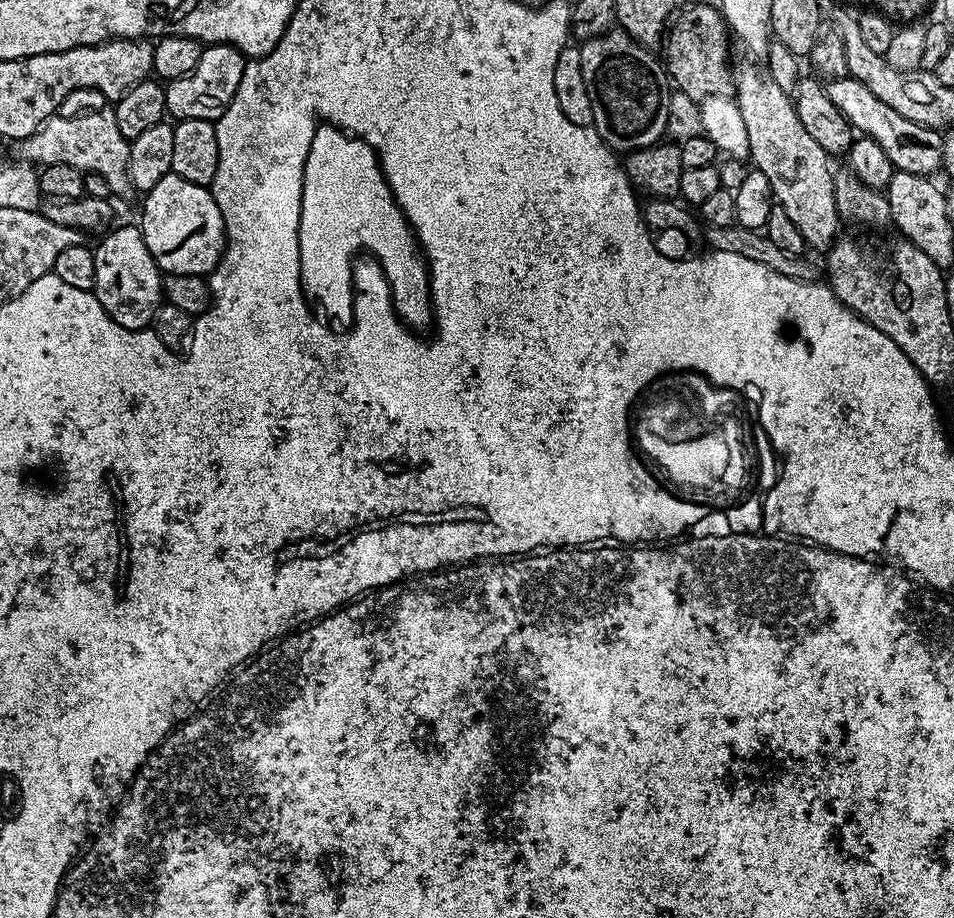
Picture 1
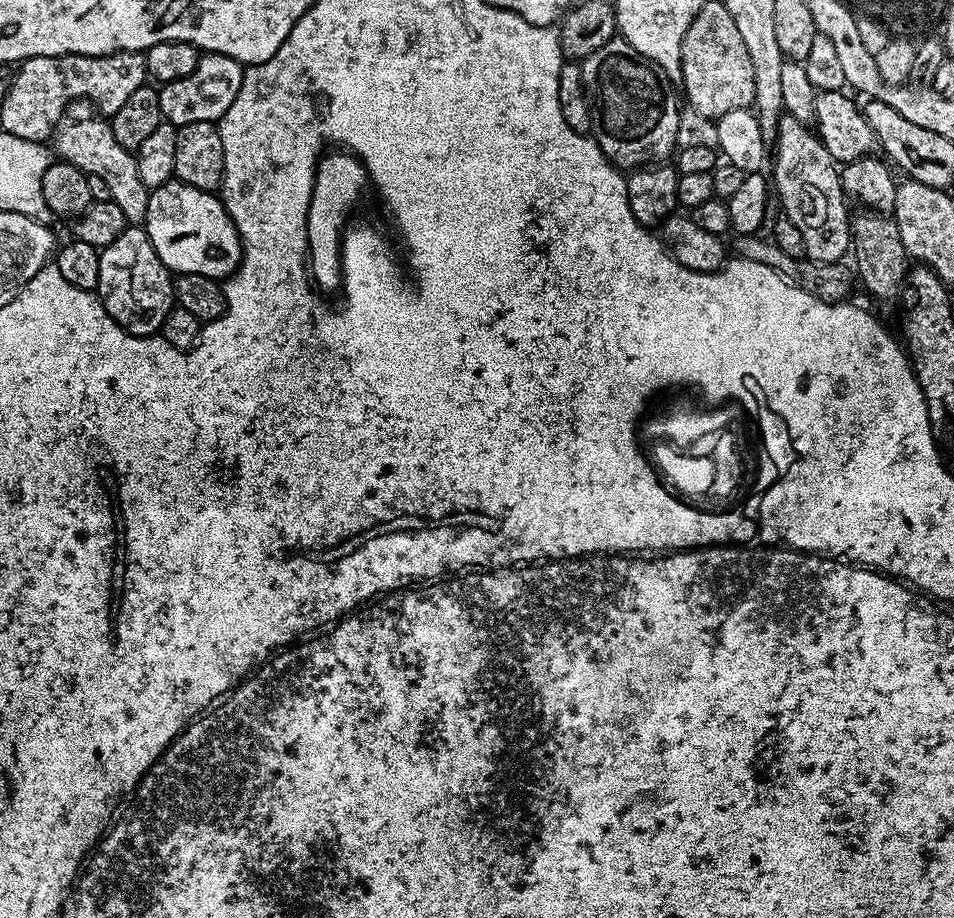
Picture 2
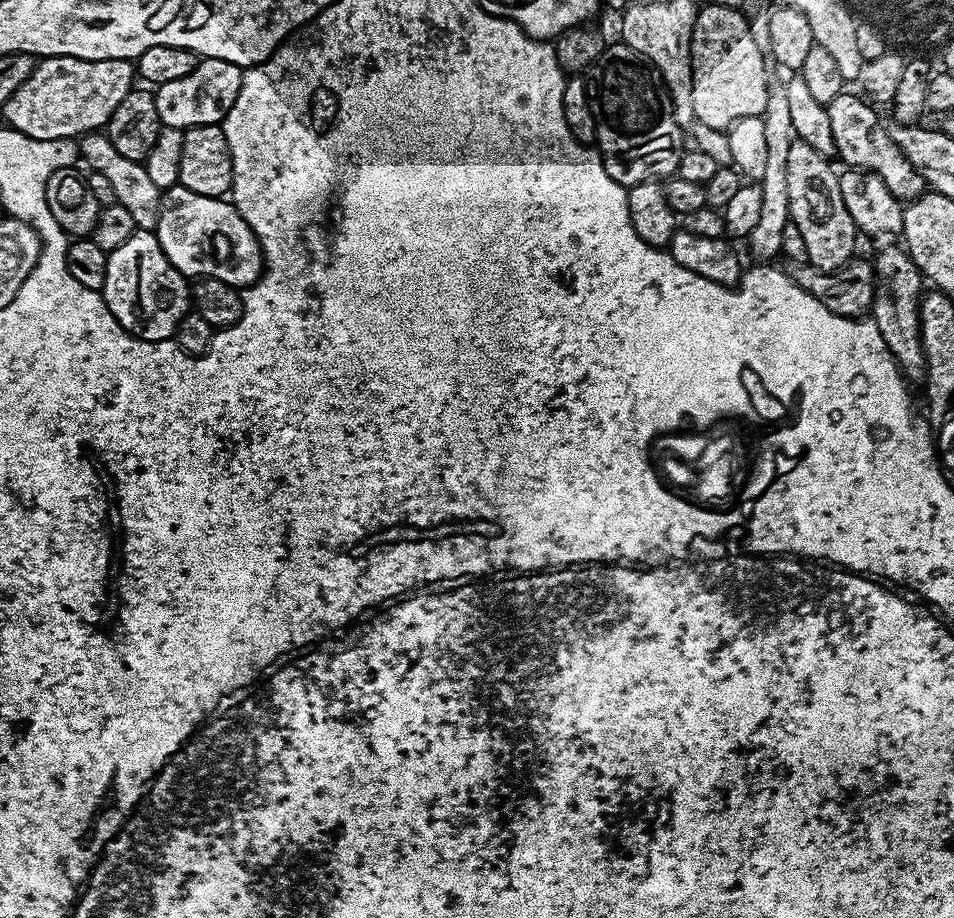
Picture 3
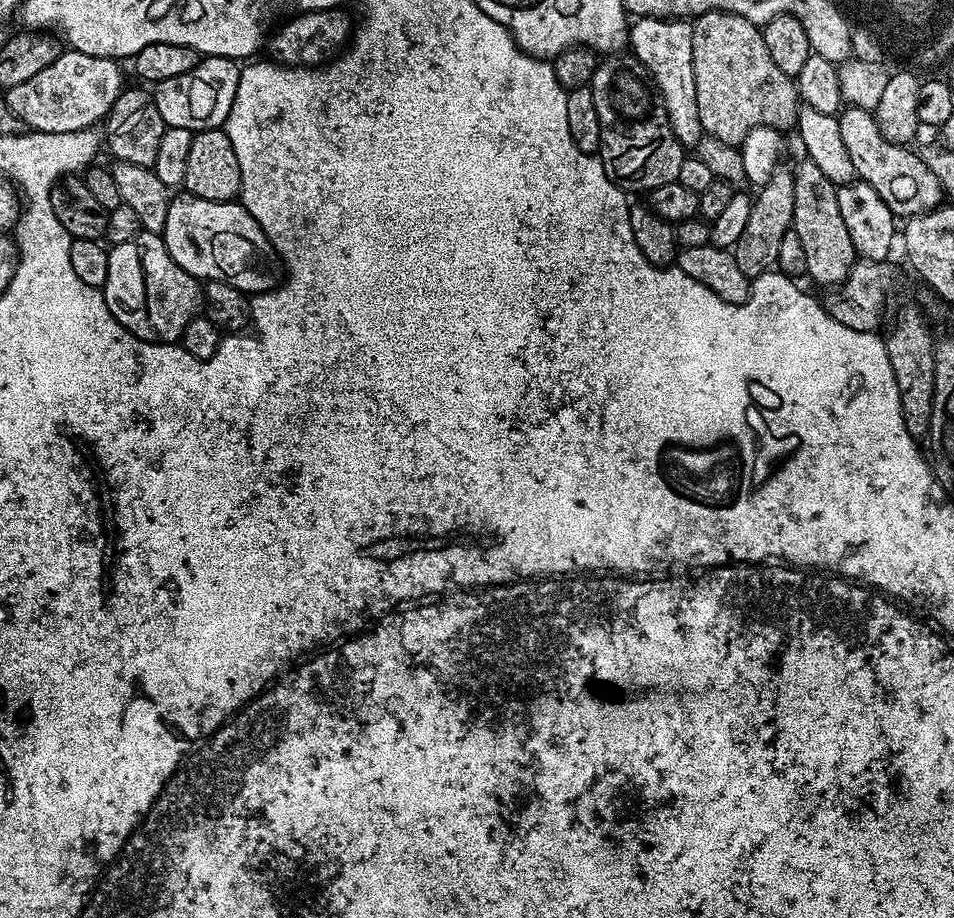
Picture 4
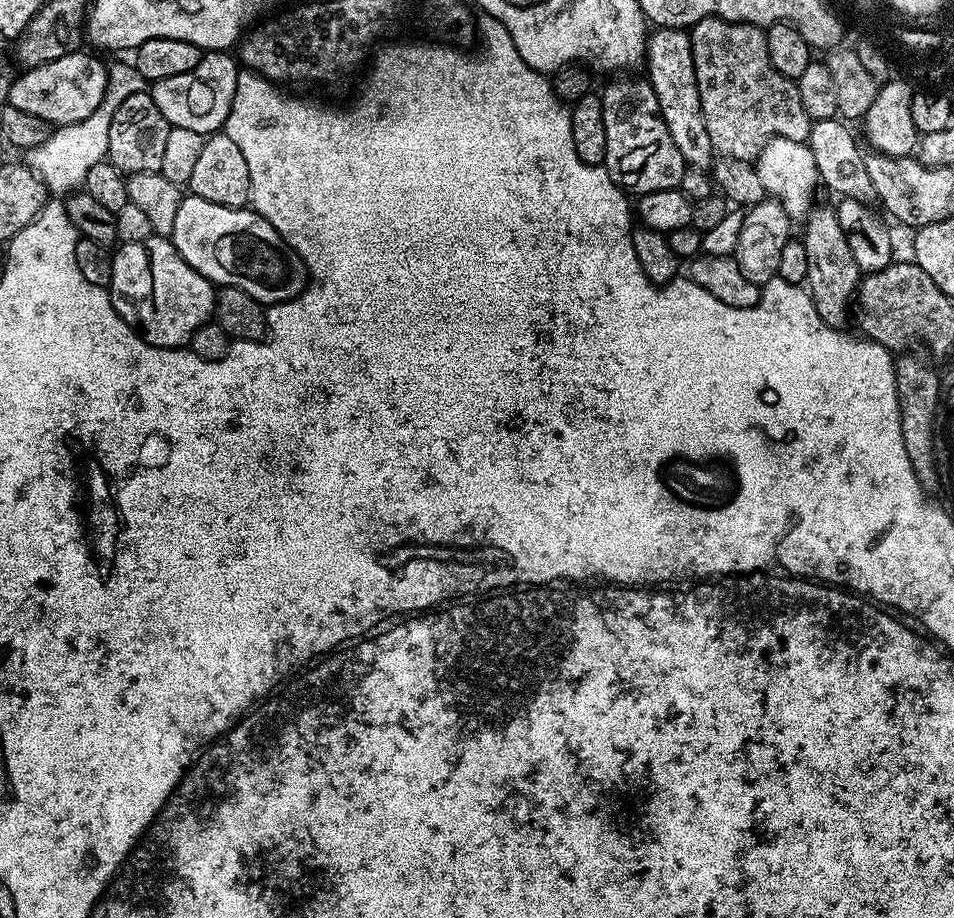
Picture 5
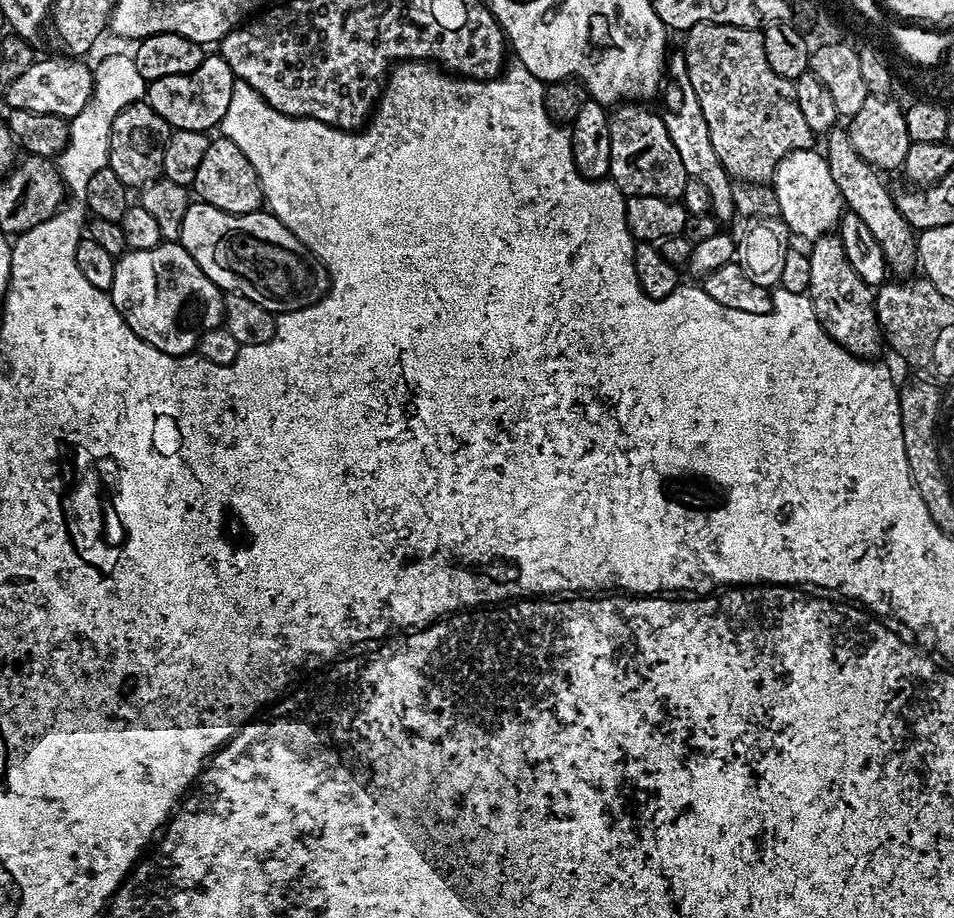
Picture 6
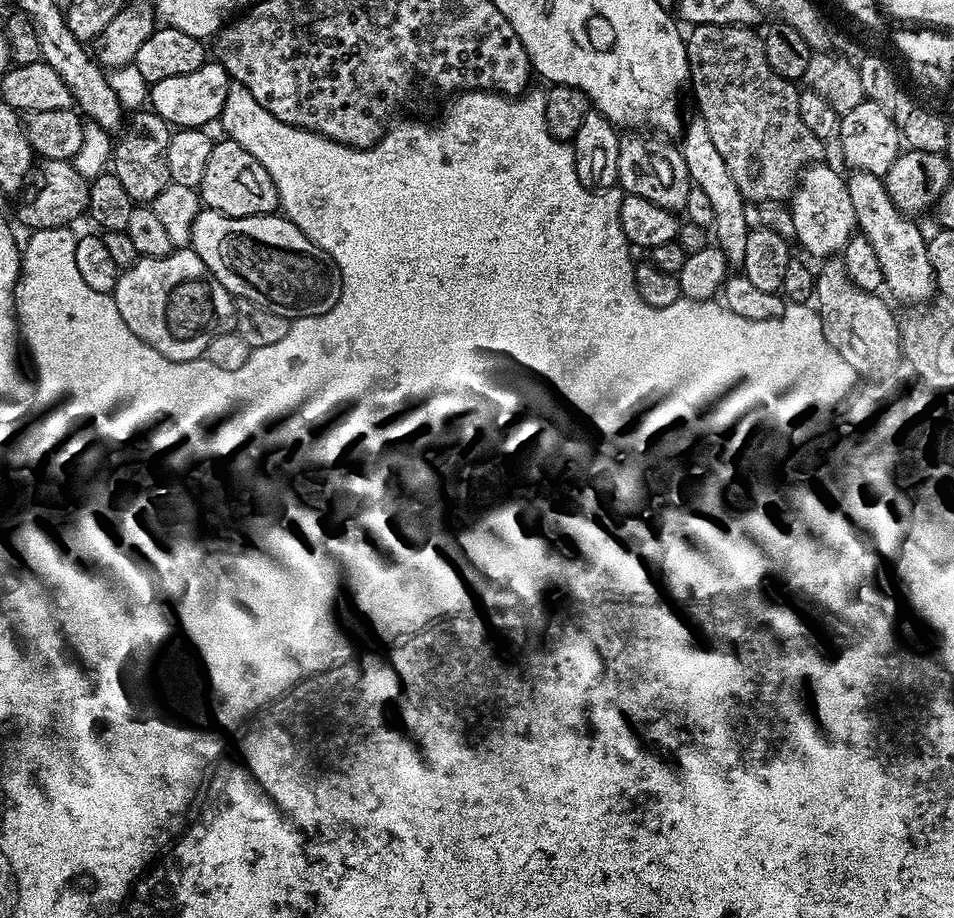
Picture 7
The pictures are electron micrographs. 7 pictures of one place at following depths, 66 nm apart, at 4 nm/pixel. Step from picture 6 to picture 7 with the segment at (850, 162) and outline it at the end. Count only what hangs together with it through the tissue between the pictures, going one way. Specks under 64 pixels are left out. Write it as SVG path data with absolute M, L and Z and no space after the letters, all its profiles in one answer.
M849 171L846 176L850 202L854 206L854 218L859 235L864 236L874 246L878 262L882 265L884 288L892 291L908 306L920 306L937 295L936 275L930 266L928 240L920 233L911 215L900 212L890 202L884 181L874 174Z

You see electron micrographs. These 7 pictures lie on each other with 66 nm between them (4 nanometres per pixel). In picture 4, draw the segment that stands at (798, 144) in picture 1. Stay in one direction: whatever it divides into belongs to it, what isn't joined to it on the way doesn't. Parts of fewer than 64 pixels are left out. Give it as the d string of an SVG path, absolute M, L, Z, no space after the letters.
M807 158L801 159L801 164L794 168L794 208L791 223L791 231L798 234L798 238L802 238L802 247L806 250L806 276L812 279L816 284L828 284L824 286L835 286L841 284L850 274L853 264L856 263L858 257L854 250L854 242L850 242L850 234L846 231L846 222L842 222L842 210L838 210L838 194L836 193L837 185L830 182L830 178L826 178L826 174L822 174L822 170L818 170L818 166L814 166L814 162Z

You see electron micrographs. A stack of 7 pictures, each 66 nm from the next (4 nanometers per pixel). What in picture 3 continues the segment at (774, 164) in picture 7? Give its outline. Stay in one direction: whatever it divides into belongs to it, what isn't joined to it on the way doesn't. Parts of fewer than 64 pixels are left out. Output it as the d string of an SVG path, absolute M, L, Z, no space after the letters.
M728 4L699 9L692 31L694 114L706 126L727 130L747 116L763 117L770 85L766 53L758 48L749 17Z

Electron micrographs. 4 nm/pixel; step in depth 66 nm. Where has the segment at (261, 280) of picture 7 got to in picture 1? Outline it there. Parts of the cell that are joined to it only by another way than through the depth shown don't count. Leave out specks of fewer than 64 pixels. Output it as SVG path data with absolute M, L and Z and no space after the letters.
M170 171L162 178L162 182L158 182L158 186L154 186L147 192L143 200L144 209L140 212L138 227L146 242L146 250L150 250L161 273L173 272L203 277L211 274L222 258L226 243L222 214L218 210L218 202L214 202L211 191L205 185L186 182L181 176Z

